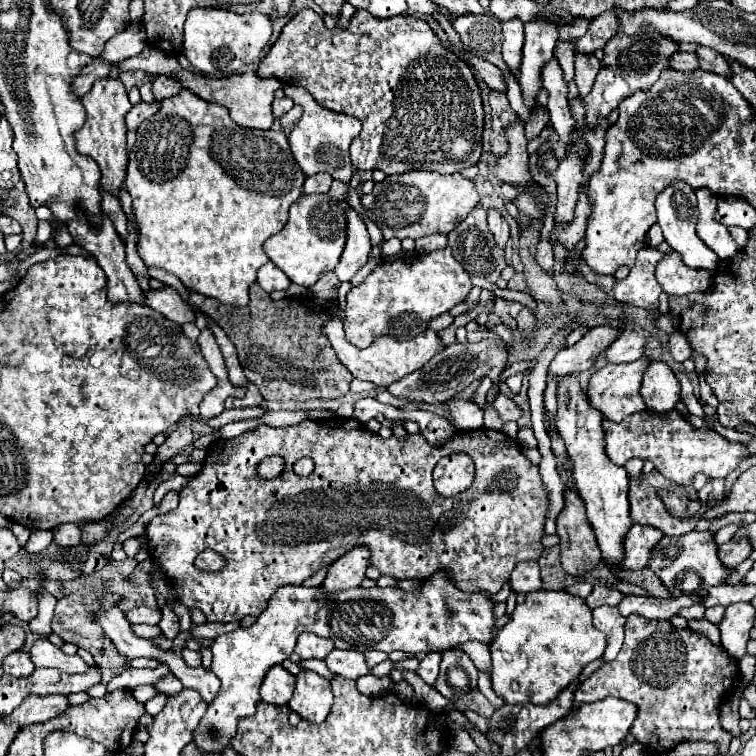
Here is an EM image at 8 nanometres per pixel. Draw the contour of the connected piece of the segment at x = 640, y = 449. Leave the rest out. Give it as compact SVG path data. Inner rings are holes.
M644 410L628 416L618 424L610 420L604 420L602 424L604 424L606 456L614 464L624 466L630 458L650 460L654 462L656 470L662 476L682 486L692 486L694 476L698 472L706 474L708 478L726 478L732 470L740 466L742 460L750 456L748 446L740 442L730 442L722 438L718 432L708 428L692 428L678 410L662 412L662 414Z

